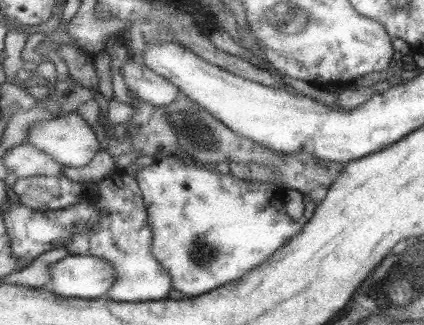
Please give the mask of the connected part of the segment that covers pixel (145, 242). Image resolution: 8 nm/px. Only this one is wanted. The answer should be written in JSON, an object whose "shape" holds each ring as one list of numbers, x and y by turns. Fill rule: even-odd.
{"shape":[[115,169,95,183,95,192,88,200,100,211,98,222,72,235,65,249,71,254,104,259,112,265,116,278,105,298,116,302,148,302,167,297,172,289,171,278,151,255,151,228,136,180,125,171]]}

